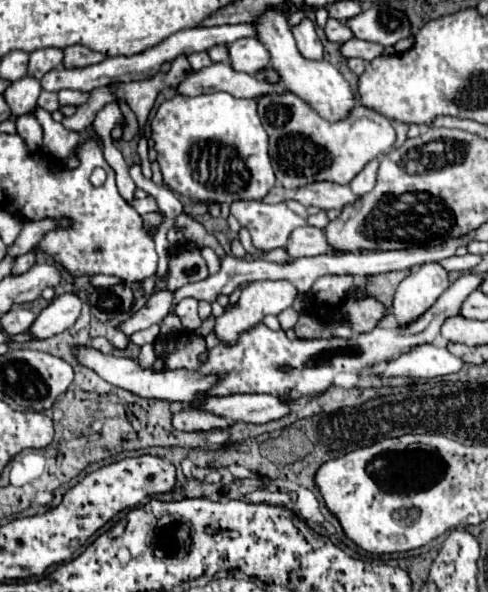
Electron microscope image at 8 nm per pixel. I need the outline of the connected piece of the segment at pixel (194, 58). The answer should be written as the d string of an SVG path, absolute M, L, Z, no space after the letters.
M197 51L197 53L191 53L189 55L189 63L191 63L193 71L197 71L197 69L203 69L203 67L211 65L213 61L211 61L211 57L209 57L207 51Z

